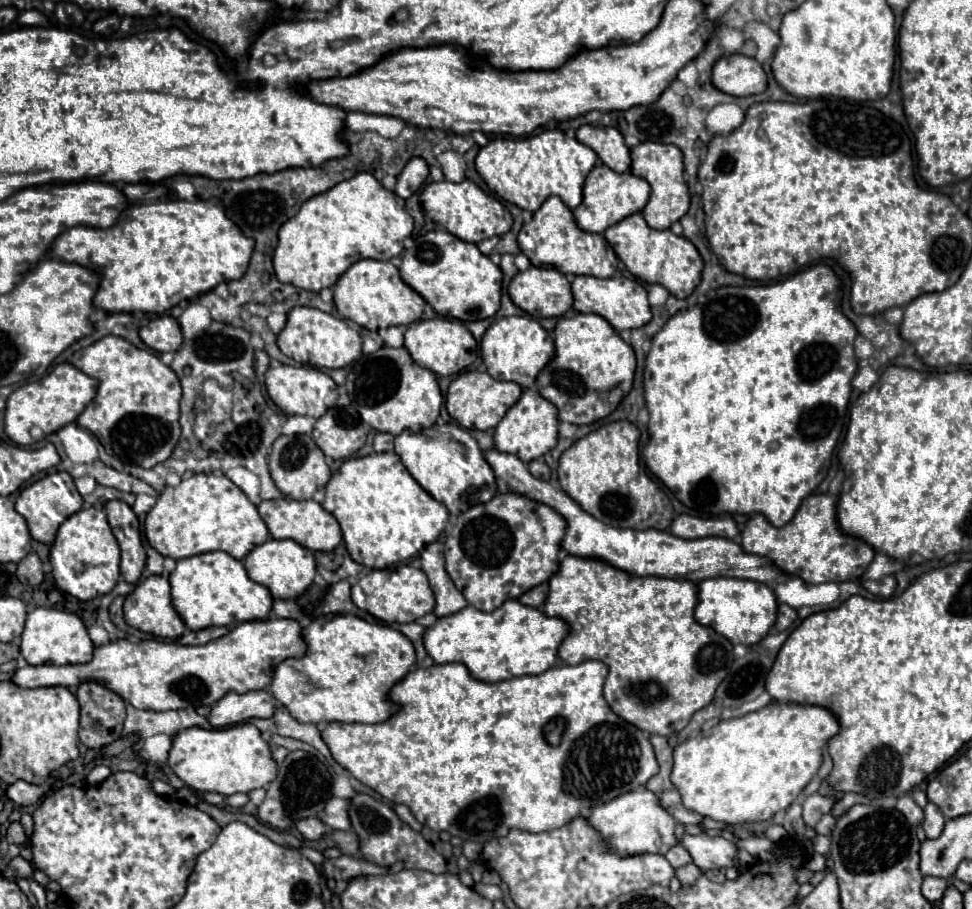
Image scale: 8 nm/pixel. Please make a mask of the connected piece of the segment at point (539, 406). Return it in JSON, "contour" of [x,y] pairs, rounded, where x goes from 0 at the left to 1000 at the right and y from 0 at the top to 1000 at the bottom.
{"contour":[[[550,427],[540,429],[538,436],[534,438],[534,442],[522,451],[517,462],[511,466],[509,480],[507,480],[511,495],[530,499],[538,508],[546,508],[546,506],[563,499],[565,495],[569,495],[573,491],[573,482],[575,482],[573,449],[565,440],[557,438],[557,433]]]}

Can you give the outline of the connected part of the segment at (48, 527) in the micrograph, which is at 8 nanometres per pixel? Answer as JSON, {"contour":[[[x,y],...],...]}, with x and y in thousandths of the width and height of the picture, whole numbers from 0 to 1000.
{"contour":[[[69,519],[50,521],[44,528],[40,528],[40,530],[32,532],[32,535],[24,537],[22,543],[20,543],[20,548],[17,548],[17,552],[15,552],[15,561],[28,572],[32,590],[36,594],[44,596],[44,598],[55,598],[63,574],[67,570],[71,570],[73,565],[77,565],[79,561],[83,561],[83,557],[85,557],[85,548],[79,541],[77,532],[75,532],[75,526]]]}

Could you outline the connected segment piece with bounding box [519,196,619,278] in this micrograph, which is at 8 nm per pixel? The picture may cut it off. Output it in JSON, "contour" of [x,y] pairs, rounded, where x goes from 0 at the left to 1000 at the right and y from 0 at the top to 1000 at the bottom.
{"contour":[[[565,216],[559,227],[548,235],[548,242],[538,246],[534,255],[534,273],[548,293],[565,293],[579,301],[606,301],[614,306],[629,306],[635,297],[637,284],[624,268],[620,257],[600,255],[587,231],[573,216]]]}

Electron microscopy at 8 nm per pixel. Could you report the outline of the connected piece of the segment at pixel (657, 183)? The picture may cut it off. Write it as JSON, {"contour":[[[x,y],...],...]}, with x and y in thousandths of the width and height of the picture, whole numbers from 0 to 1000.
{"contour":[[[659,156],[649,163],[649,189],[657,196],[664,196],[670,205],[670,216],[666,227],[662,229],[662,240],[674,253],[686,253],[692,244],[697,244],[709,231],[709,207],[703,198],[703,169],[692,158],[678,156]]]}

